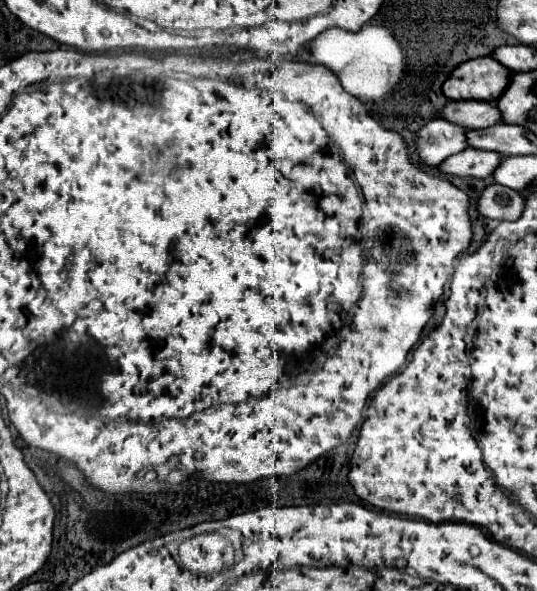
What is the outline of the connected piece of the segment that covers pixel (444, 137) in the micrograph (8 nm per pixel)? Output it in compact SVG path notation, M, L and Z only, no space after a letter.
M433 119L417 131L417 151L431 167L441 165L447 157L461 153L467 147L467 129L445 119Z

